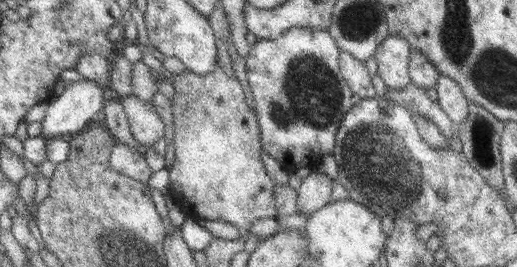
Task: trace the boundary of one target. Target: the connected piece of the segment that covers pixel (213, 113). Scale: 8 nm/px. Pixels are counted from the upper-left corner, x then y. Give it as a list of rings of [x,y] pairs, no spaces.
[[[219,65],[208,76],[185,72],[172,75],[174,94],[170,100],[173,116],[173,146],[175,159],[169,169],[170,188],[174,202],[186,214],[197,220],[219,220],[238,227],[242,232],[251,230],[256,220],[279,215],[278,187],[270,180],[260,150],[262,132],[257,113],[246,103],[246,94],[234,72],[228,76]]]

